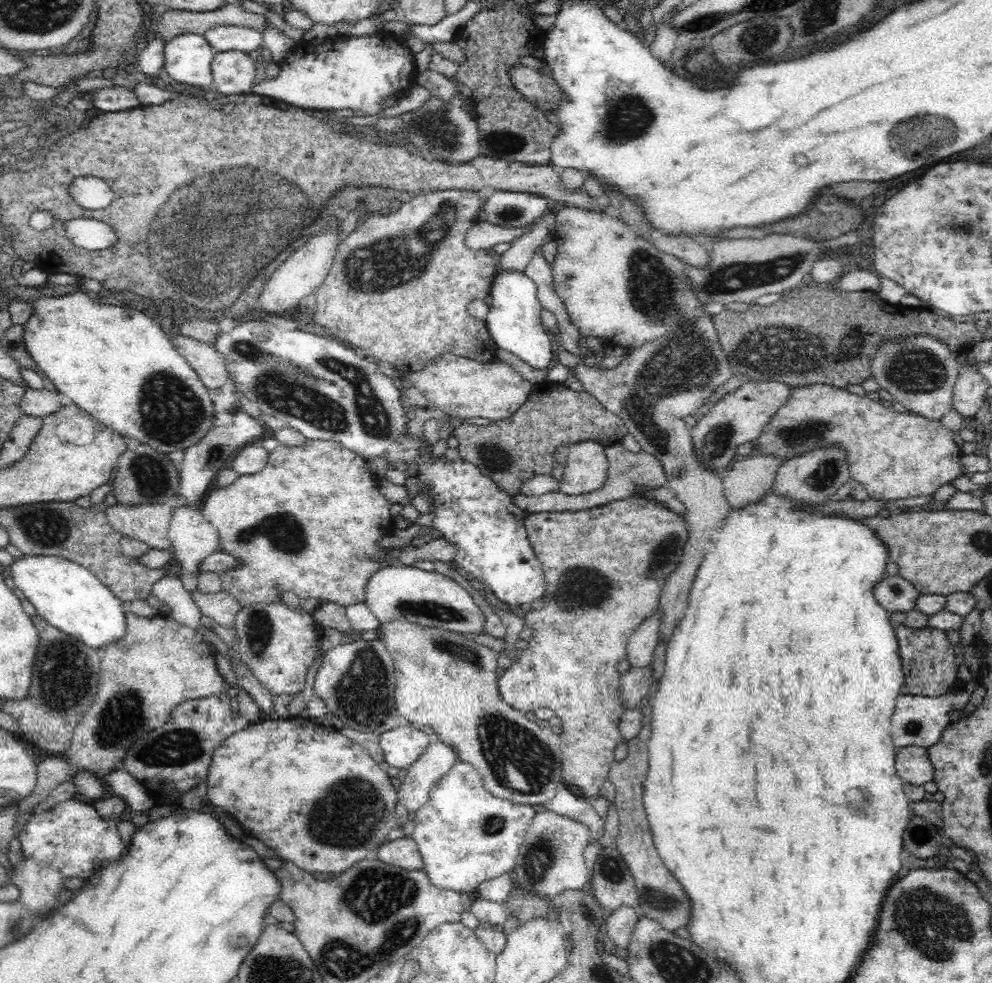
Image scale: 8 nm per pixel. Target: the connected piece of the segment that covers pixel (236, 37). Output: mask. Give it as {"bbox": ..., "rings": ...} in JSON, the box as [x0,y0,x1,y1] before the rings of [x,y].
{"bbox":[203,26,263,54],"rings":[[[216,26],[203,36],[216,54],[229,51],[257,54],[263,45],[260,31],[242,26]]]}

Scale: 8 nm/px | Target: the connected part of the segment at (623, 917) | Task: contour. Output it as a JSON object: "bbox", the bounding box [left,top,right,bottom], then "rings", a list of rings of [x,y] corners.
{"bbox":[606,906,640,950],"rings":[[[626,906],[618,907],[606,915],[607,935],[612,939],[614,948],[626,950],[639,917],[640,912]]]}

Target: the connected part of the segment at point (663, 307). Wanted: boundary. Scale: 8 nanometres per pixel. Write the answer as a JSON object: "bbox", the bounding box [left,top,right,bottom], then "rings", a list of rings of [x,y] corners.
{"bbox":[552,206,706,351],"rings":[[[567,206],[555,213],[554,225],[557,254],[552,268],[553,287],[565,304],[571,322],[584,336],[598,336],[605,346],[623,346],[632,351],[648,340],[666,335],[690,318],[706,318],[703,304],[698,302],[695,290],[690,289],[684,264],[675,256],[659,252],[652,243],[634,234],[620,217],[610,217],[603,210]]]}

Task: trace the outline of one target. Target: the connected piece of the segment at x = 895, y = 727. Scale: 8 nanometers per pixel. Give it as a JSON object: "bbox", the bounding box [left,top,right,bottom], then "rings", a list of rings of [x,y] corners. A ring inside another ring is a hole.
{"bbox":[891,688,970,749],"rings":[[[952,688],[937,697],[898,696],[896,698],[894,716],[891,716],[891,733],[894,746],[902,748],[912,745],[926,749],[932,744],[936,744],[940,740],[942,732],[951,722],[948,714],[952,710],[958,710],[958,708],[964,709],[968,704],[970,695],[965,688]]]}

